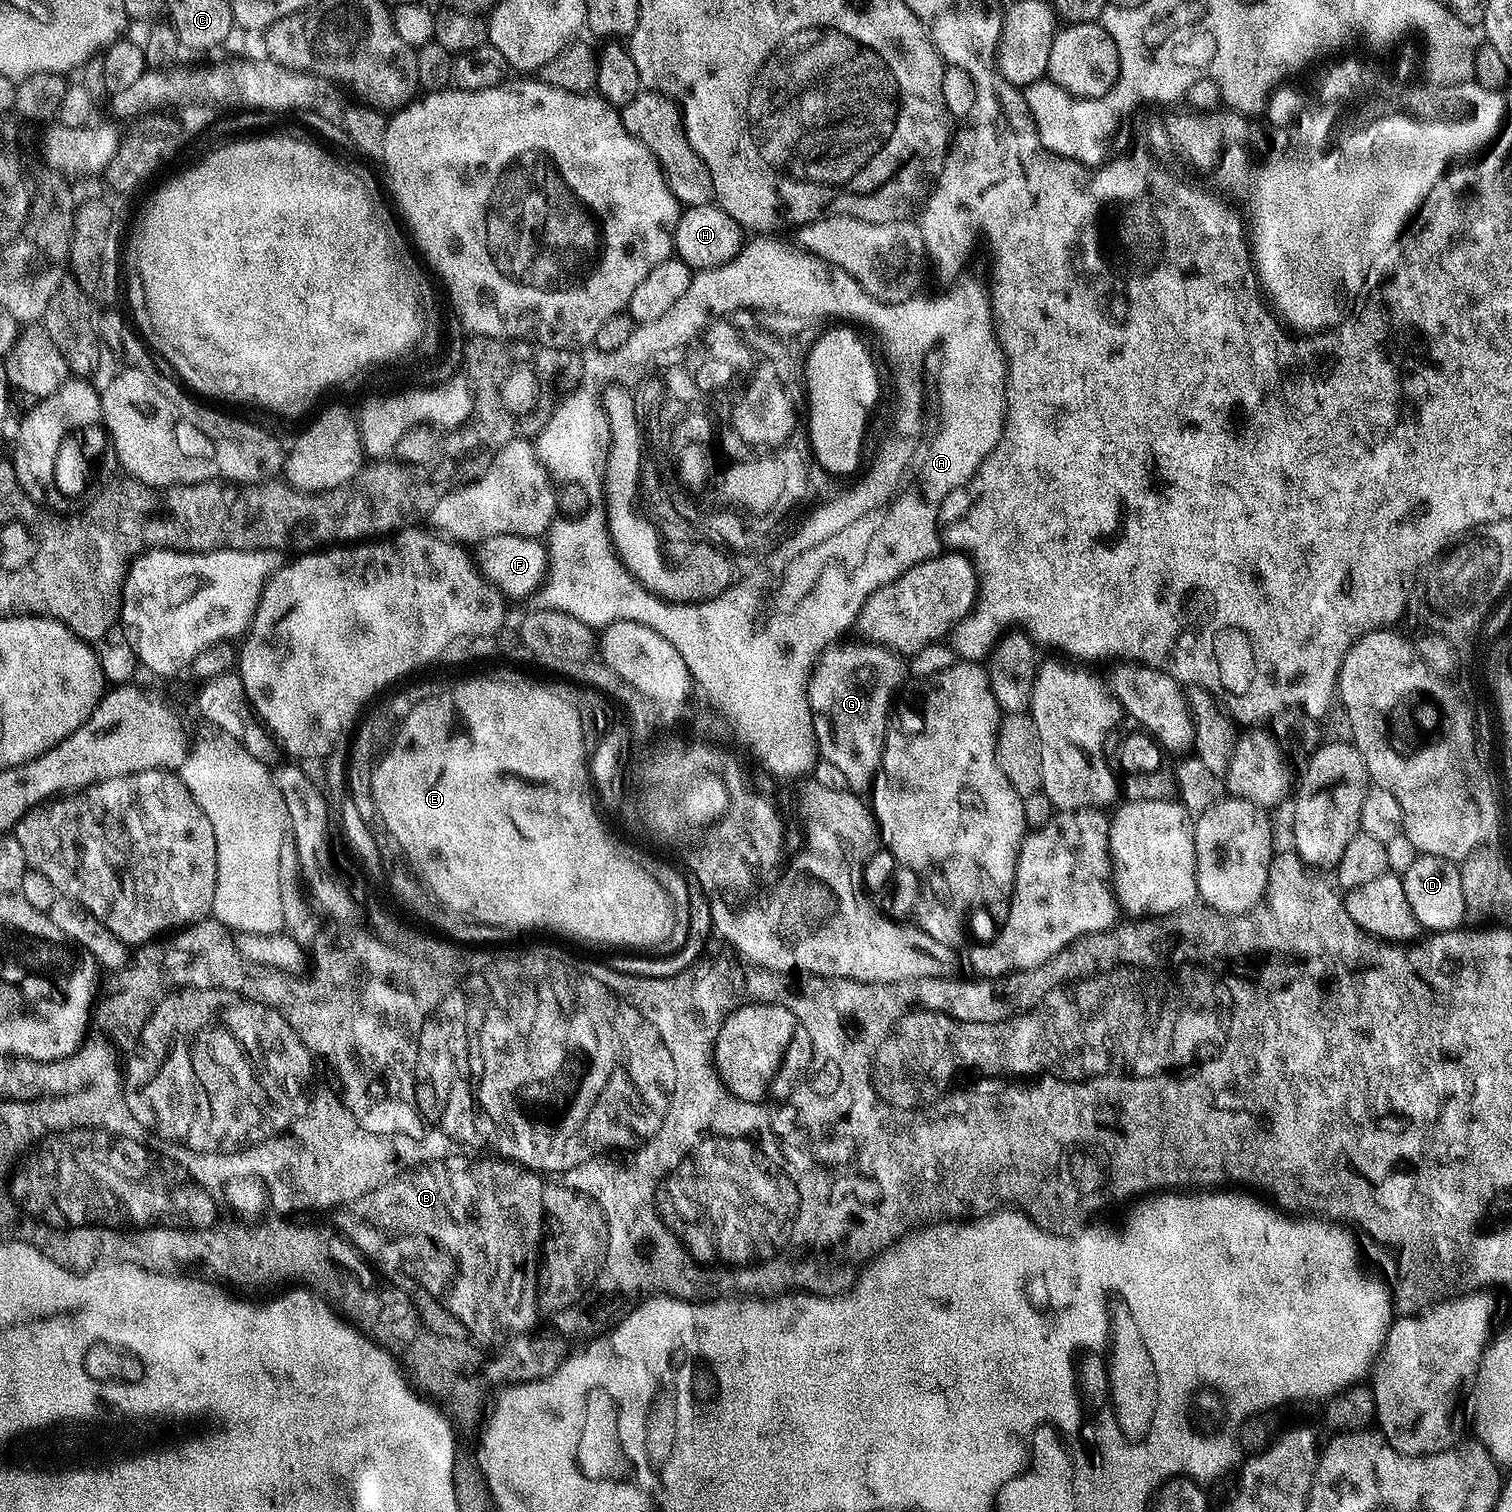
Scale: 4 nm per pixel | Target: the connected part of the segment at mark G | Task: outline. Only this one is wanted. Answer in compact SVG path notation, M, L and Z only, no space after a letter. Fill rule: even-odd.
M840 642L827 648L816 661L812 670L812 681L808 683L808 705L812 707L812 725L816 735L819 759L838 766L846 778L847 791L857 794L871 793L881 771L880 763L884 757L884 739L888 737L888 707L892 695L900 688L906 677L906 664L897 653L876 644L859 642L846 644Z

